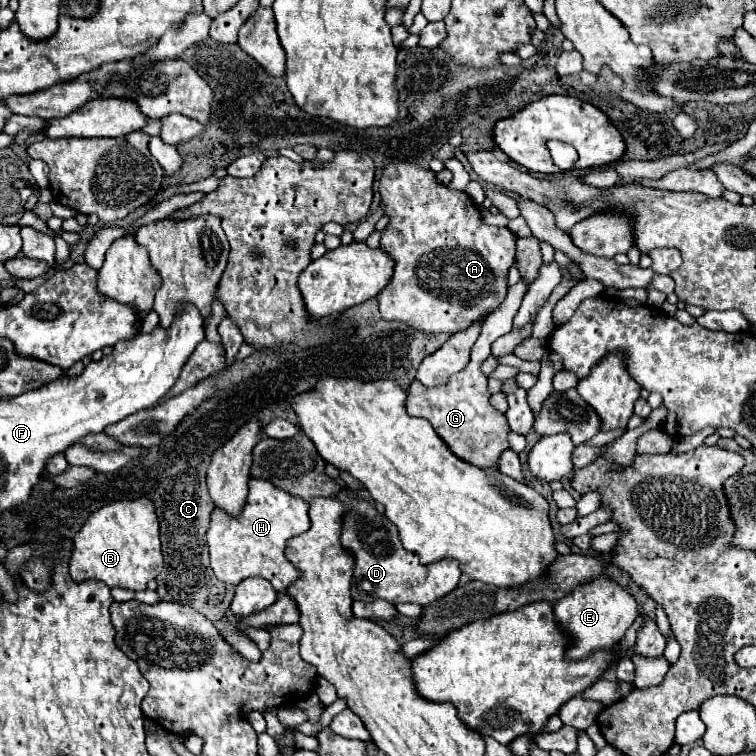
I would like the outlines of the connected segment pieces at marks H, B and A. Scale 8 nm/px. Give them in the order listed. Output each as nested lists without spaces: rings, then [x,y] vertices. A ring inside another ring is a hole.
[[[250,478],[248,498],[238,516],[224,514],[222,508],[214,508],[206,540],[210,546],[210,566],[214,576],[226,584],[238,584],[250,576],[266,578],[274,590],[284,592],[300,572],[286,560],[284,548],[288,538],[310,528],[308,502],[296,498],[284,490],[278,490],[272,482]]]
[[[148,498],[122,500],[98,508],[74,536],[70,576],[76,582],[94,578],[104,582],[108,588],[118,586],[134,592],[146,590],[146,584],[164,568],[158,528],[158,516]]]
[[[412,162],[388,164],[380,178],[380,194],[380,206],[386,210],[386,216],[390,216],[390,224],[384,228],[380,244],[396,262],[390,284],[378,294],[384,320],[408,322],[430,334],[456,334],[500,306],[500,300],[506,298],[506,278],[516,254],[516,236],[508,228],[484,224],[478,206],[466,192],[438,184],[432,170],[424,170]]]

